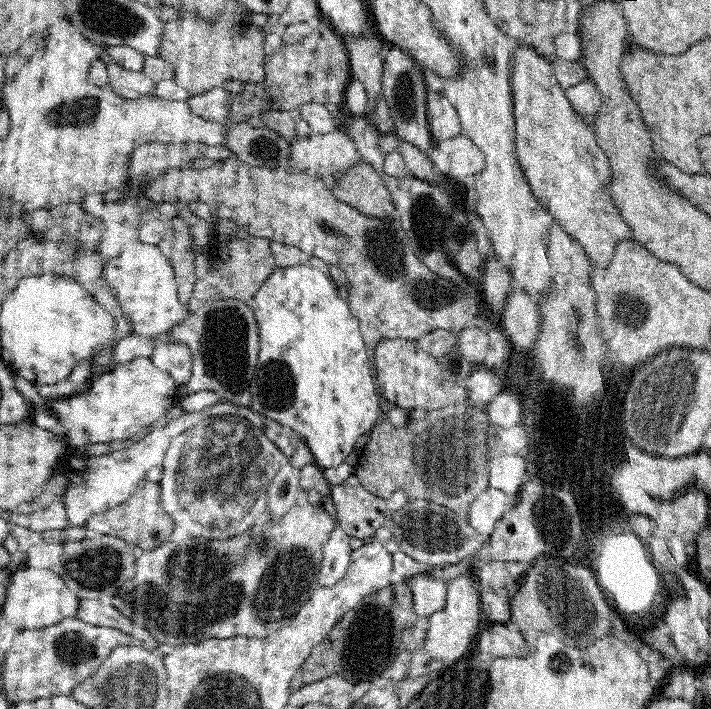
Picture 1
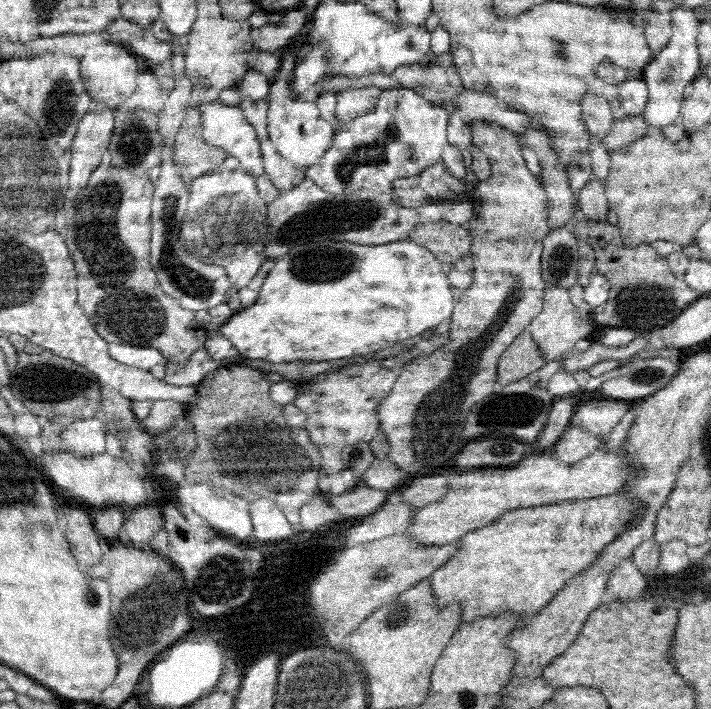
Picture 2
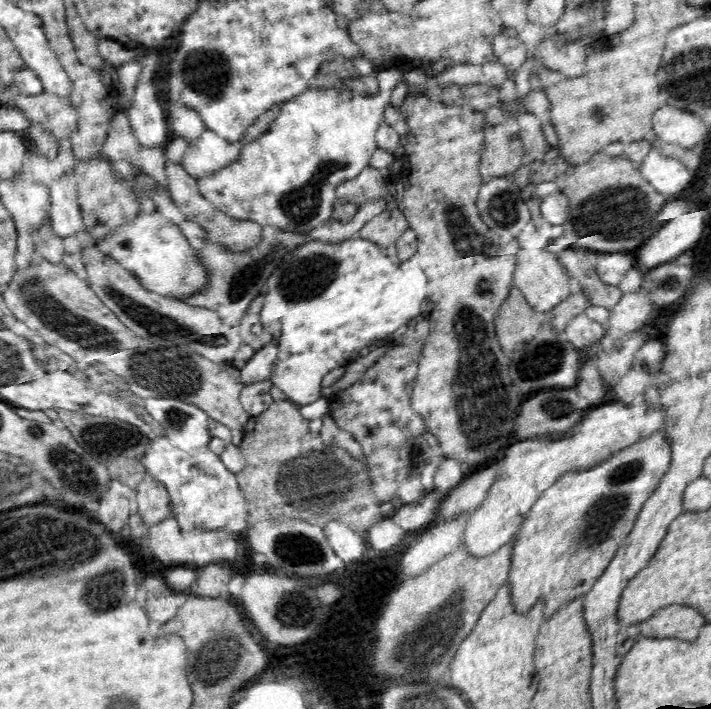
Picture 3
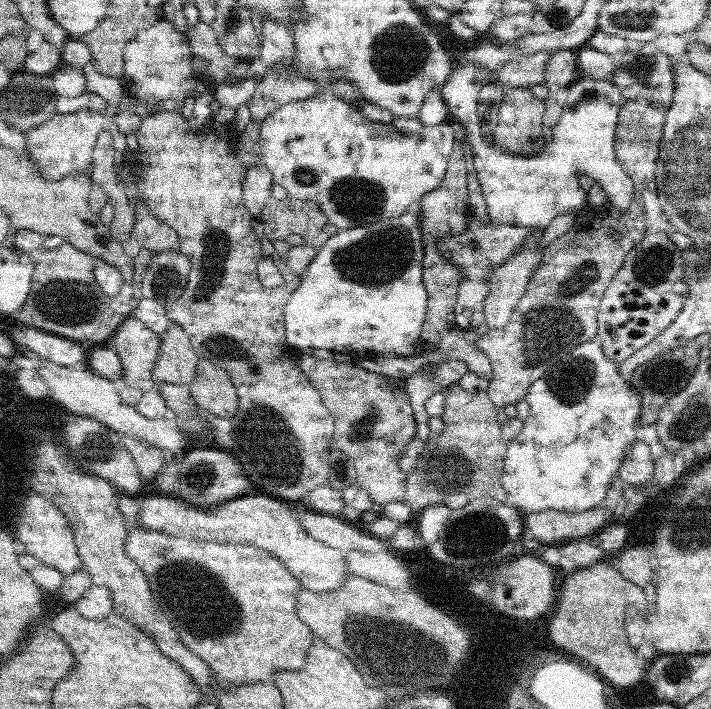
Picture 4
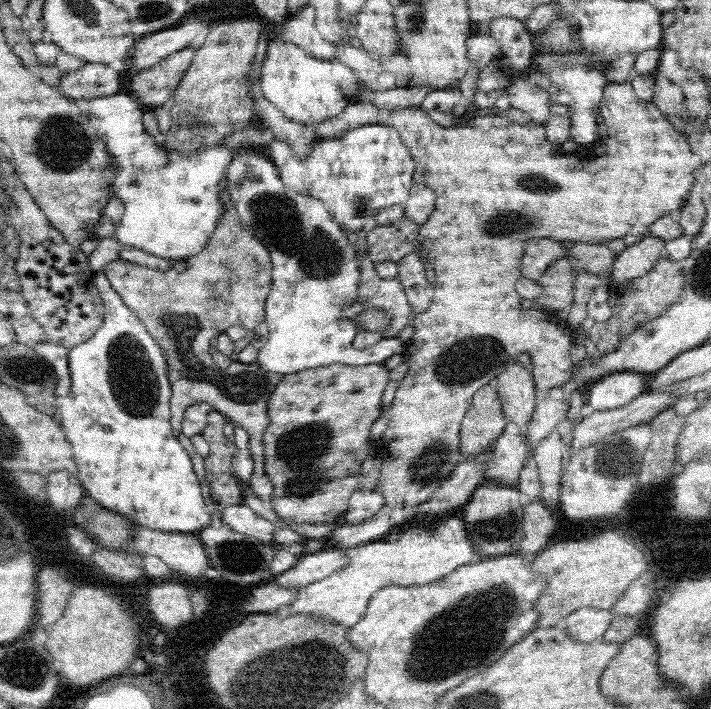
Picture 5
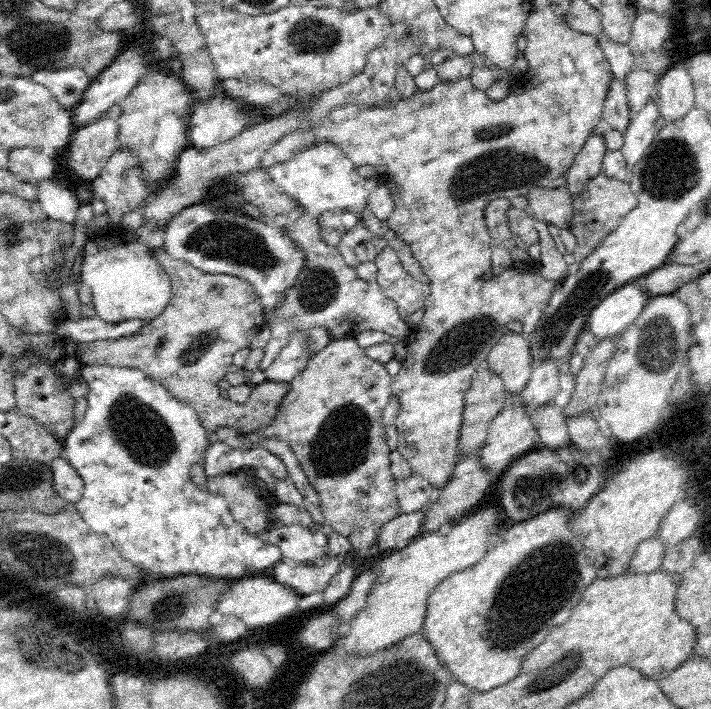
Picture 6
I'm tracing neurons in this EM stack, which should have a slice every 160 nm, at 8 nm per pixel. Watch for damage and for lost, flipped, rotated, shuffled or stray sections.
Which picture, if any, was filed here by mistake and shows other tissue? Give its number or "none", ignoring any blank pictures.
none

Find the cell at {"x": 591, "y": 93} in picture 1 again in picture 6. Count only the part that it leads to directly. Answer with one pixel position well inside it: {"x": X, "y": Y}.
{"x": 649, "y": 557}

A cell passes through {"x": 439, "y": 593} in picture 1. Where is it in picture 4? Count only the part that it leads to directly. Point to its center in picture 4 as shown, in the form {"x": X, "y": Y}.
{"x": 634, "y": 470}

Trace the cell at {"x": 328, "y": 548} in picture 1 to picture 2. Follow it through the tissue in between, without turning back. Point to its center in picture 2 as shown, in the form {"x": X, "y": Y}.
{"x": 145, "y": 357}

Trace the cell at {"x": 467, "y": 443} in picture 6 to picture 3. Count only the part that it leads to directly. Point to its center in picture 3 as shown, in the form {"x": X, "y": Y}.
{"x": 519, "y": 321}

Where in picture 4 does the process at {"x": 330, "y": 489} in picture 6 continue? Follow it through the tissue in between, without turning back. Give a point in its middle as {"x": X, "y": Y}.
{"x": 372, "y": 419}

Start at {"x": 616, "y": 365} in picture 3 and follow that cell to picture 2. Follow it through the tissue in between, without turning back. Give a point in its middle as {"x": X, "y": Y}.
{"x": 601, "y": 416}

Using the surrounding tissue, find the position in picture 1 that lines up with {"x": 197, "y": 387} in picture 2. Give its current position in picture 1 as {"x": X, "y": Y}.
{"x": 387, "y": 506}

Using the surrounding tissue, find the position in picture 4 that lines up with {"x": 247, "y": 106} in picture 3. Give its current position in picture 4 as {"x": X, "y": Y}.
{"x": 372, "y": 92}

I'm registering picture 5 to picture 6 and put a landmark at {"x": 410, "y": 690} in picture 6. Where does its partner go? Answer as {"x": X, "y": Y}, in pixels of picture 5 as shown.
{"x": 308, "y": 690}

